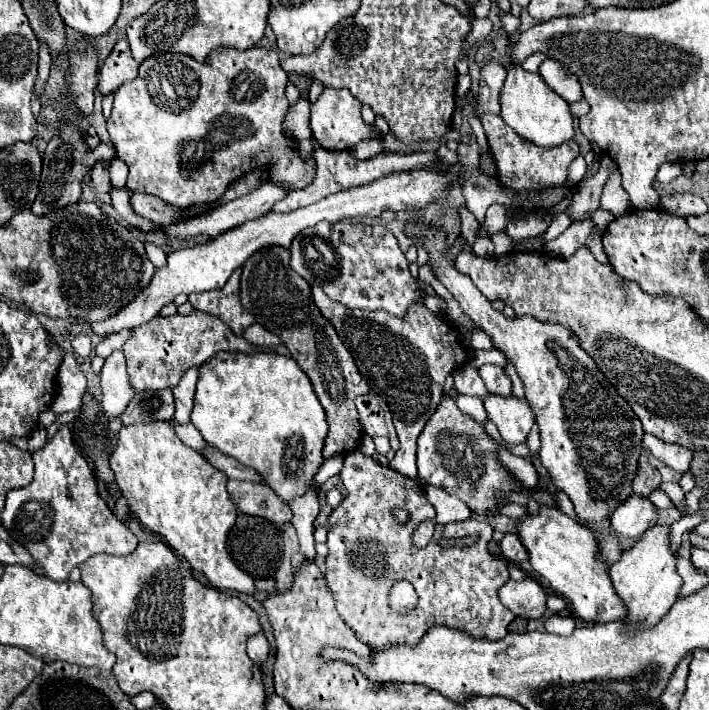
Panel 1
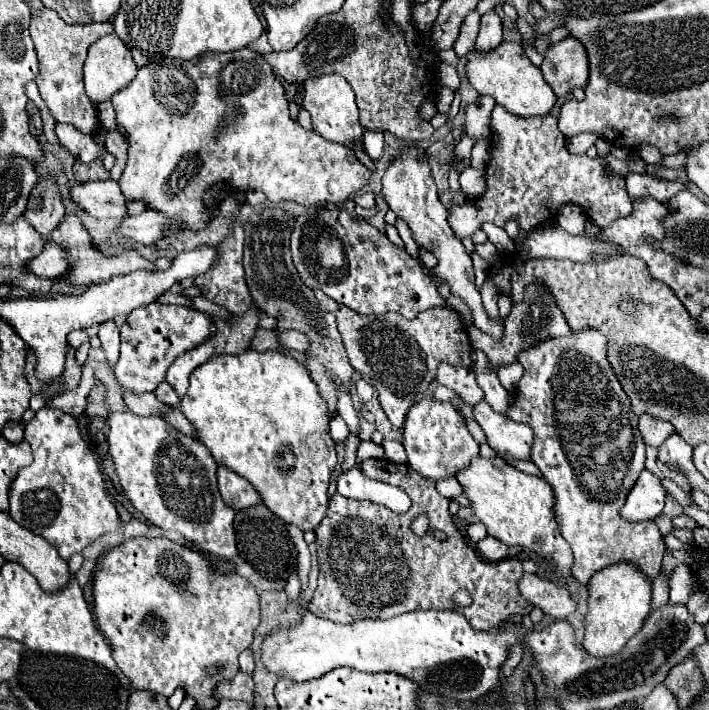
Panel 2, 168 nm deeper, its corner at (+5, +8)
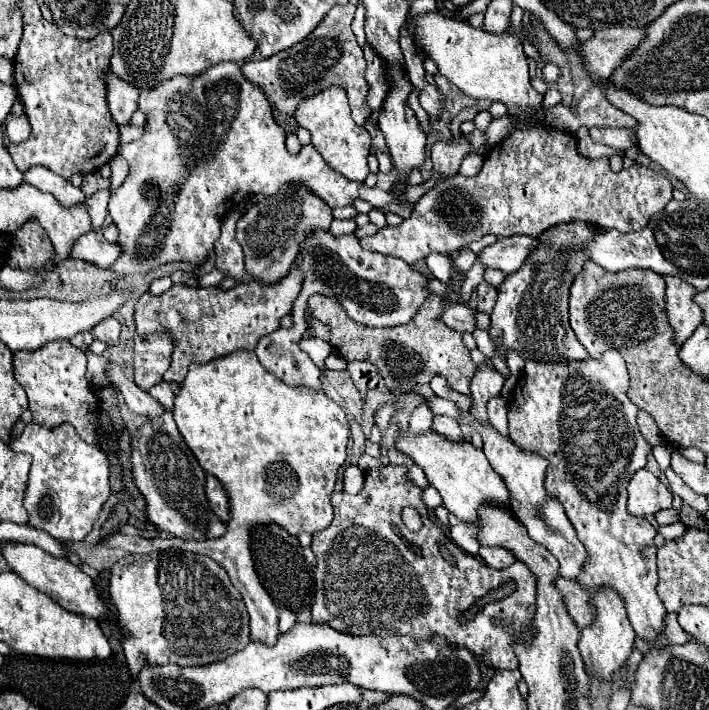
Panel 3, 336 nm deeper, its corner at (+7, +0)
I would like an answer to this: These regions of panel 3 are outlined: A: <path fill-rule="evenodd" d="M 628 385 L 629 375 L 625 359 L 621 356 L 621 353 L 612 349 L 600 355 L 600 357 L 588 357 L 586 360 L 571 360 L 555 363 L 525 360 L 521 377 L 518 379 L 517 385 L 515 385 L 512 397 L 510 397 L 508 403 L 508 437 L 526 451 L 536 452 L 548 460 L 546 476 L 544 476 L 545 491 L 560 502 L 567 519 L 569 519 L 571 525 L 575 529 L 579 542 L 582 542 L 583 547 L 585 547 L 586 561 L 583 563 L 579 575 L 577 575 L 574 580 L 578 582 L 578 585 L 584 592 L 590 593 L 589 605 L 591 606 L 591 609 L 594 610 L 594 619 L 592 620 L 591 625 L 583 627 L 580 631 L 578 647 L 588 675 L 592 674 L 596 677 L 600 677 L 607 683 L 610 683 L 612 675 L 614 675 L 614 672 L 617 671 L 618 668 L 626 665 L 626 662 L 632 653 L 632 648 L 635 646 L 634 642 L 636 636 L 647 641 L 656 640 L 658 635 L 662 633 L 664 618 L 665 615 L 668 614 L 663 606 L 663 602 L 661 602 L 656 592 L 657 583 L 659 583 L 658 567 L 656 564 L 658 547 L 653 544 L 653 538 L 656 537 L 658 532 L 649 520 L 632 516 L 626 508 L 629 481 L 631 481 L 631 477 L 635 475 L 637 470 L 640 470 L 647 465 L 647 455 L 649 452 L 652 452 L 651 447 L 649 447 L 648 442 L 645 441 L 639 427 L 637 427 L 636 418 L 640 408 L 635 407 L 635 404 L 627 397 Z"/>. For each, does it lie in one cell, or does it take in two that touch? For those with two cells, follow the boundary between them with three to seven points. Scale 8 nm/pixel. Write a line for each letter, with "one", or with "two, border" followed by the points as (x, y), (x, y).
A: two, border (590, 593), (597, 586), (612, 588), (622, 598), (627, 619), (636, 635)

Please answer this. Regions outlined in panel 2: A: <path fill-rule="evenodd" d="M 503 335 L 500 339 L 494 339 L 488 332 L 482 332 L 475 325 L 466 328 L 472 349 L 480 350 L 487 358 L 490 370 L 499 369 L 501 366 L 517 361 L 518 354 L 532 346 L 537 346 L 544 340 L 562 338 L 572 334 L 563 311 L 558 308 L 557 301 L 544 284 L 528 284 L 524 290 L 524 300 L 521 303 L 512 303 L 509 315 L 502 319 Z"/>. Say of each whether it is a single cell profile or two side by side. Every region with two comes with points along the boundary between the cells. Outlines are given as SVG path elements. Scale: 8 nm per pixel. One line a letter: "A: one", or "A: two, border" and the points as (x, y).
A: one

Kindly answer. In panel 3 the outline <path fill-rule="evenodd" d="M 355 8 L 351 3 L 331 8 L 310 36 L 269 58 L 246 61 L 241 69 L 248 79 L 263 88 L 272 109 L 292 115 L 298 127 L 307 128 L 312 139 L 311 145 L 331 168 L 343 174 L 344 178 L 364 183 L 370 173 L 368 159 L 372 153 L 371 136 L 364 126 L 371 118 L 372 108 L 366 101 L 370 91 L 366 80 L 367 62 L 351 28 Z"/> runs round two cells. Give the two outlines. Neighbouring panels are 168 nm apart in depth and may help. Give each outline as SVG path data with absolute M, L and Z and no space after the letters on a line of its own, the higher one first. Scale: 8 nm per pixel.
M351 3L335 6L319 22L310 36L295 46L269 58L246 61L241 65L243 74L263 88L272 109L293 115L297 105L304 98L313 96L328 86L336 85L345 89L355 124L359 127L365 126L365 122L371 118L372 108L366 101L370 91L366 80L367 62L351 28L355 8Z
M336 85L328 86L304 98L292 116L298 122L298 127L307 128L312 139L311 145L331 168L343 174L344 178L365 182L370 173L368 159L372 153L371 136L352 119L345 89Z

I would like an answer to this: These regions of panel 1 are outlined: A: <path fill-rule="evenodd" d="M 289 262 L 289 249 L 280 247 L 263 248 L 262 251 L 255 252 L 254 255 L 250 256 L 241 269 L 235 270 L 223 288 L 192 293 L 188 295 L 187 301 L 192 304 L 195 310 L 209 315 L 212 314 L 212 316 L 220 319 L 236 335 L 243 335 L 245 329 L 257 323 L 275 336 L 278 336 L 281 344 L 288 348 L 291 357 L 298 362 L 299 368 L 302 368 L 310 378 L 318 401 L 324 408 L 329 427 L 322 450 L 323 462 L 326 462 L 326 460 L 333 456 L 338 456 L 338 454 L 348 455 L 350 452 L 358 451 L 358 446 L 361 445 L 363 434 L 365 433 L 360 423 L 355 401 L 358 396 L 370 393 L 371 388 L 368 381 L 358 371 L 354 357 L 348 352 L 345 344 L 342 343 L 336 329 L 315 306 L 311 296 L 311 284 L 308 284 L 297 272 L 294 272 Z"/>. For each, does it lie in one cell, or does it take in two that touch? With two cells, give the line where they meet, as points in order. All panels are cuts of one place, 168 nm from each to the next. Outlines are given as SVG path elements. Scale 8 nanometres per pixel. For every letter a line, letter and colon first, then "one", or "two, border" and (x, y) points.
A: two, border (241, 269), (238, 289), (239, 300), (257, 322)

